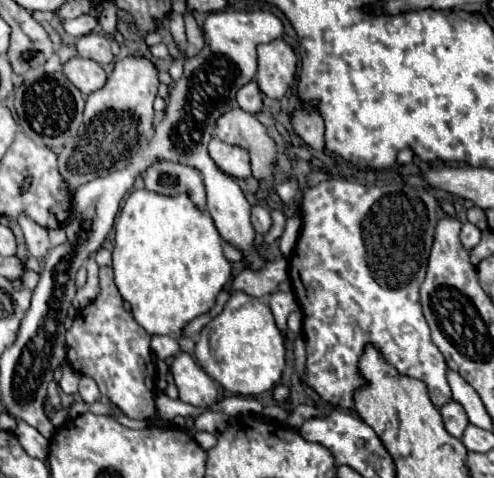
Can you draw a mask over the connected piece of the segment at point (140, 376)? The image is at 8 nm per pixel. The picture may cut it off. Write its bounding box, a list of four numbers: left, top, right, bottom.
[67,268,155,420]

